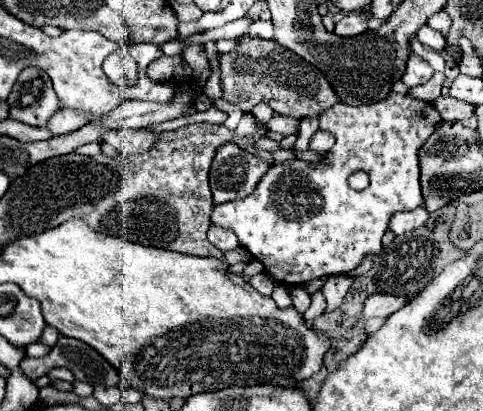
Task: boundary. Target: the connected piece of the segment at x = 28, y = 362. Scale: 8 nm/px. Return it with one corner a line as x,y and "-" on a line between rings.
60,335
58,343
50,349
46,357
26,357
22,365
24,373
28,373
28,377
32,377
33,381
40,376
48,375
48,371
54,367
66,367
74,373
78,381
90,385
120,385
120,375
116,367
110,365
98,351
94,351
78,339

